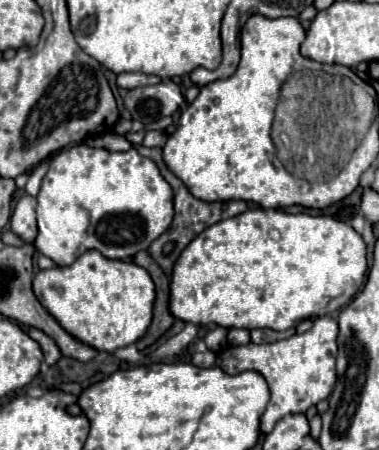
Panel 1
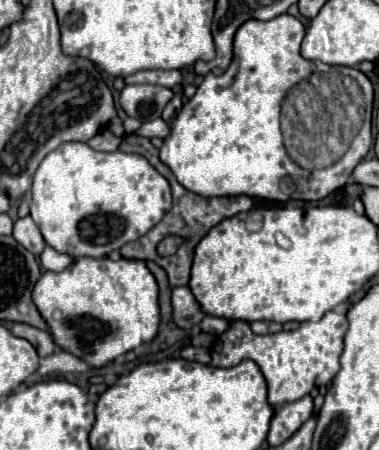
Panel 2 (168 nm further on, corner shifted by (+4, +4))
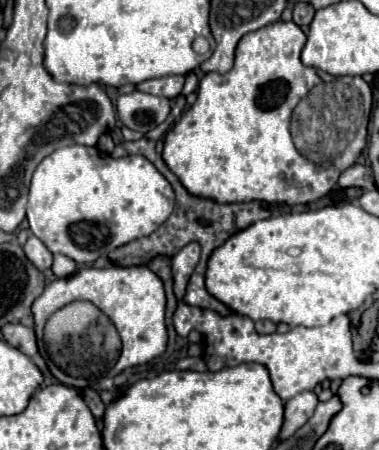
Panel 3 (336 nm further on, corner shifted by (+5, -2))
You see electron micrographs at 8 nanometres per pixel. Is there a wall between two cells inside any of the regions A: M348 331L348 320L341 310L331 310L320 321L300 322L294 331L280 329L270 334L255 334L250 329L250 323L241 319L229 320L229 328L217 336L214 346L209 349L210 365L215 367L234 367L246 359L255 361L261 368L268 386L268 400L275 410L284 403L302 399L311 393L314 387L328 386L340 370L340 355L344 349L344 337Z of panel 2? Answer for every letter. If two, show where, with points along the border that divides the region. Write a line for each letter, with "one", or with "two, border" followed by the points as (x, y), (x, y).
A: one

